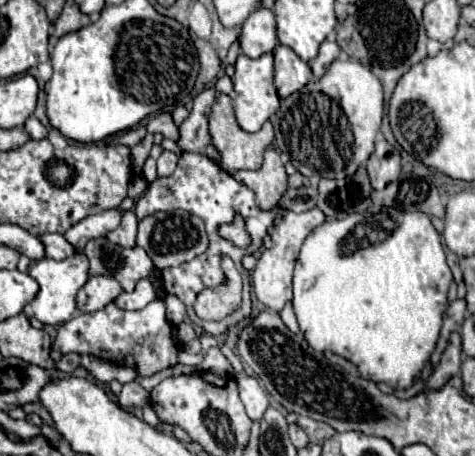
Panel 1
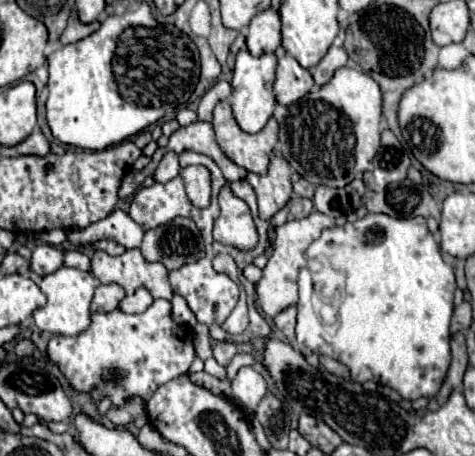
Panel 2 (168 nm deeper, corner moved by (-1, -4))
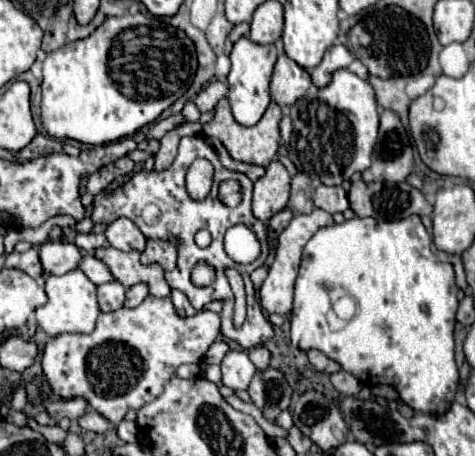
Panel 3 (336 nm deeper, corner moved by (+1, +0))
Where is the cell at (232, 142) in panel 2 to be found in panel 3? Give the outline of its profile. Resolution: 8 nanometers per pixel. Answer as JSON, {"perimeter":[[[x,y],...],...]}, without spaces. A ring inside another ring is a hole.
{"perimeter":[[[222,98],[218,104],[216,104],[216,112],[214,112],[214,118],[204,124],[204,134],[208,136],[214,136],[218,138],[228,154],[234,158],[234,160],[240,160],[240,162],[248,162],[248,164],[256,164],[256,166],[268,166],[272,162],[272,158],[276,158],[276,152],[278,152],[278,142],[280,142],[280,130],[278,130],[278,122],[282,118],[282,112],[280,112],[280,106],[276,102],[270,102],[268,110],[264,112],[262,120],[256,124],[256,126],[240,126],[232,112],[230,112],[230,104],[226,98]]]}

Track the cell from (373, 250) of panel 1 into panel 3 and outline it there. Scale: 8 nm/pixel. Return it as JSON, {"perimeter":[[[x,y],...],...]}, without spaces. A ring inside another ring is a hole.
{"perimeter":[[[412,214],[404,220],[394,220],[394,222],[386,222],[386,220],[376,220],[376,218],[352,218],[352,220],[344,220],[342,224],[332,224],[326,228],[320,228],[306,244],[304,252],[302,252],[302,264],[300,264],[300,274],[296,280],[296,294],[294,294],[294,308],[290,312],[290,322],[292,322],[292,344],[304,352],[316,348],[320,352],[324,352],[328,358],[336,360],[346,372],[350,372],[352,376],[356,376],[362,384],[390,384],[398,390],[400,398],[412,406],[416,412],[446,412],[446,408],[450,406],[452,400],[452,392],[458,384],[458,368],[454,362],[454,324],[456,324],[456,308],[458,308],[458,298],[456,298],[456,284],[454,284],[454,268],[452,264],[444,264],[436,258],[436,254],[432,252],[432,238],[426,232],[422,220],[418,214]],[[324,282],[332,282],[332,284],[340,284],[358,304],[356,308],[356,316],[340,330],[330,330],[326,314],[328,314],[328,292]]]}

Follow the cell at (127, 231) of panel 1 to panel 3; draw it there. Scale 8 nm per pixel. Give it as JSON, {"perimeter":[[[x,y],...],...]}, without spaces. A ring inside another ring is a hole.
{"perimeter":[[[76,234],[74,244],[76,244],[80,250],[88,252],[88,254],[92,254],[96,248],[108,248],[108,246],[110,246],[104,234]]]}

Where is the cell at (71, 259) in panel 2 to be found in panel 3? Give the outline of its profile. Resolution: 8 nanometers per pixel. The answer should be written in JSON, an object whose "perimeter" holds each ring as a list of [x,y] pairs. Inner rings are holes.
{"perimeter":[[[84,254],[82,260],[80,260],[80,264],[78,264],[78,268],[80,268],[96,286],[114,280],[112,274],[110,274],[110,270],[106,268],[106,264],[102,264],[102,262],[100,262],[96,256],[92,256],[92,254]]]}

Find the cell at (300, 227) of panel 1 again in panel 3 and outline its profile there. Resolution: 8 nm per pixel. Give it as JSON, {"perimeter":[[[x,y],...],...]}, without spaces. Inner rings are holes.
{"perimeter":[[[316,208],[312,214],[296,214],[292,218],[292,222],[280,232],[278,236],[278,250],[274,256],[274,262],[268,270],[268,276],[264,278],[262,286],[260,286],[260,304],[266,312],[278,312],[282,316],[290,314],[292,310],[292,298],[294,298],[294,282],[298,276],[298,266],[300,266],[300,256],[302,256],[302,248],[306,246],[306,242],[314,236],[314,232],[318,232],[324,226],[330,226],[332,222],[332,214]]]}

